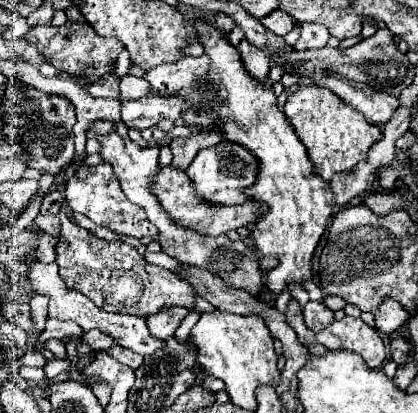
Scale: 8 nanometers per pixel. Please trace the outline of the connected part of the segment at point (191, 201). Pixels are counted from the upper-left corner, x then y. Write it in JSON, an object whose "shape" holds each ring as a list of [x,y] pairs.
{"shape":[[[174,166],[160,168],[156,174],[156,180],[150,184],[150,192],[158,198],[160,206],[168,214],[168,218],[188,230],[194,230],[202,236],[220,236],[228,234],[230,230],[238,230],[242,226],[248,226],[258,220],[258,216],[264,212],[264,206],[260,202],[244,202],[236,208],[208,208],[208,204],[200,204],[196,196],[192,196],[192,182],[188,180],[188,174],[182,170],[176,170]]]}

